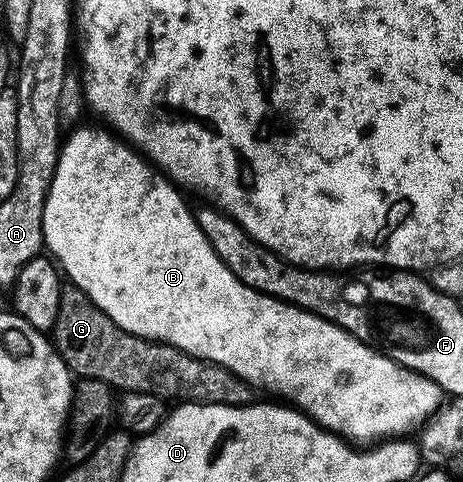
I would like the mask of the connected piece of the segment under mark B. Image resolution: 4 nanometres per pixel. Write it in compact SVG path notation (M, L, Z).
M75 126L71 130L75 131L67 139L65 136L61 140L58 164L54 167L54 176L50 179L50 190L46 192L42 242L45 250L53 256L57 266L64 272L65 278L73 286L79 287L105 315L112 317L112 321L116 321L116 325L145 339L170 343L198 359L205 359L207 363L218 363L255 389L263 387L266 391L275 391L276 394L286 398L283 400L293 401L297 410L309 415L318 426L333 431L334 434L341 435L350 441L378 438L381 440L383 437L401 436L406 433L402 431L408 430L413 423L419 424L438 409L440 399L437 399L437 395L440 395L440 388L428 377L419 375L417 371L409 371L401 363L395 363L389 355L384 355L381 351L369 347L367 343L361 343L356 336L349 335L343 327L337 327L327 319L321 319L318 315L312 314L311 311L302 311L299 307L293 307L291 303L283 303L282 300L273 299L270 295L262 295L256 289L240 282L230 272L228 265L224 265L224 261L220 261L220 257L216 257L212 245L208 245L208 237L204 237L204 233L200 229L195 212L192 207L190 211L189 205L182 200L183 192L171 180L167 179L153 163L143 158L129 142L123 141L117 134L111 133L109 130L101 131L98 127L82 126Z

